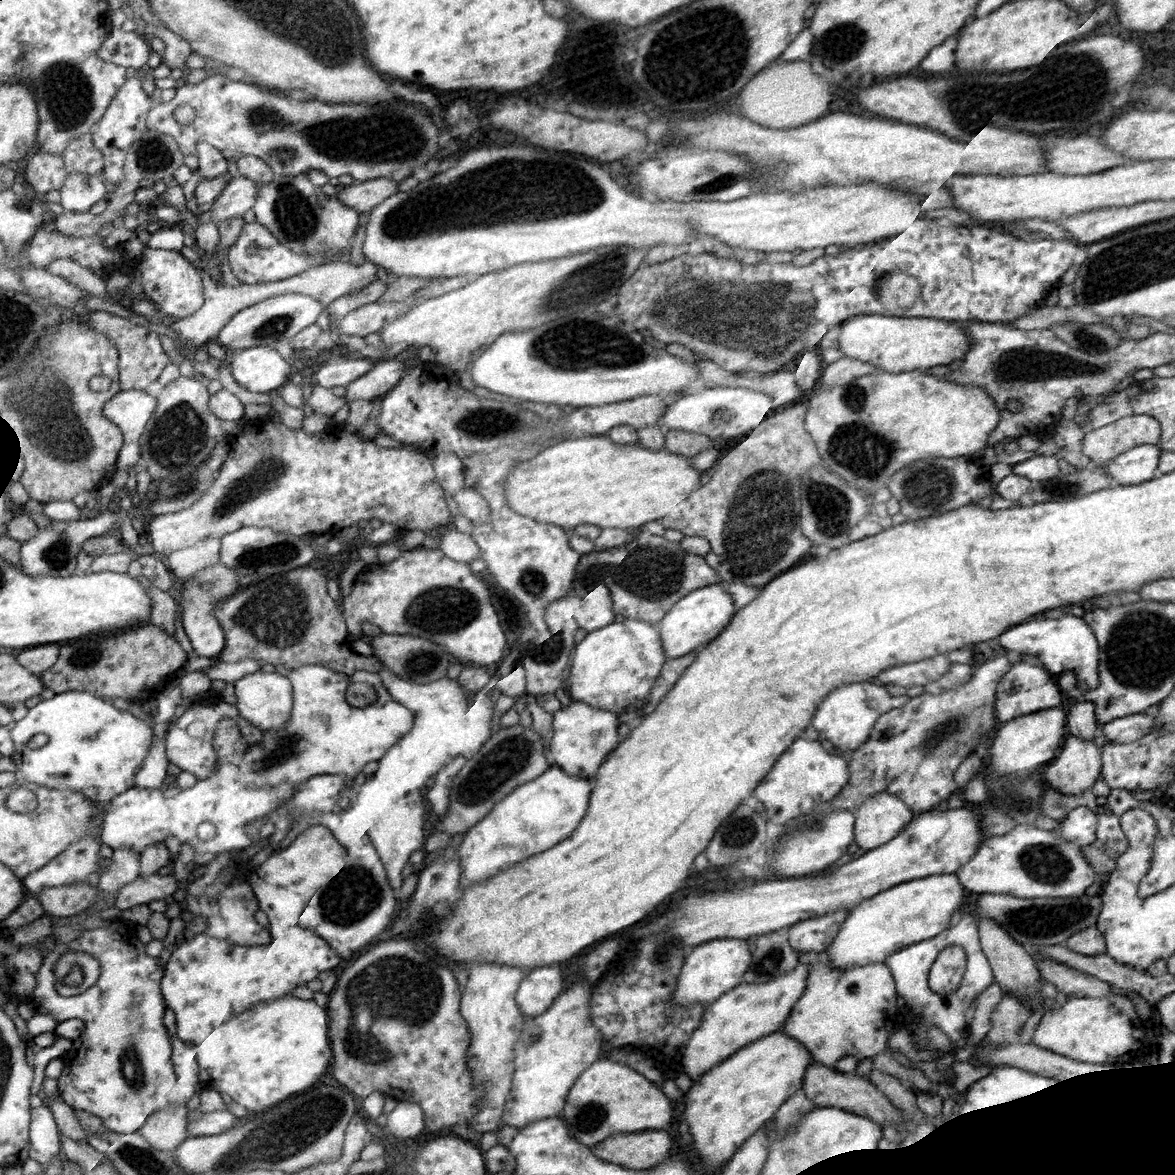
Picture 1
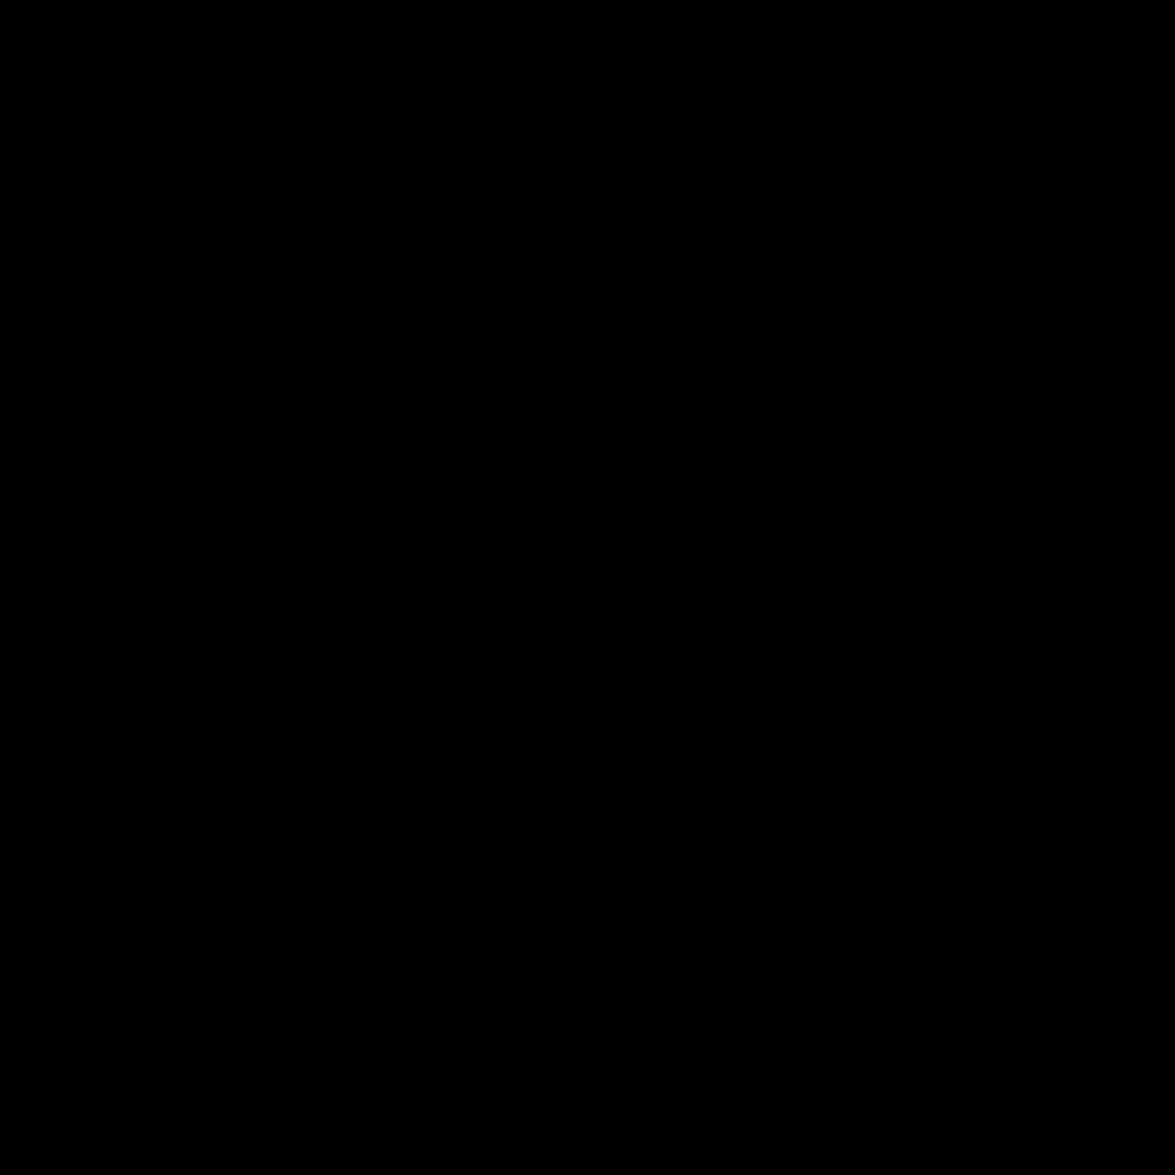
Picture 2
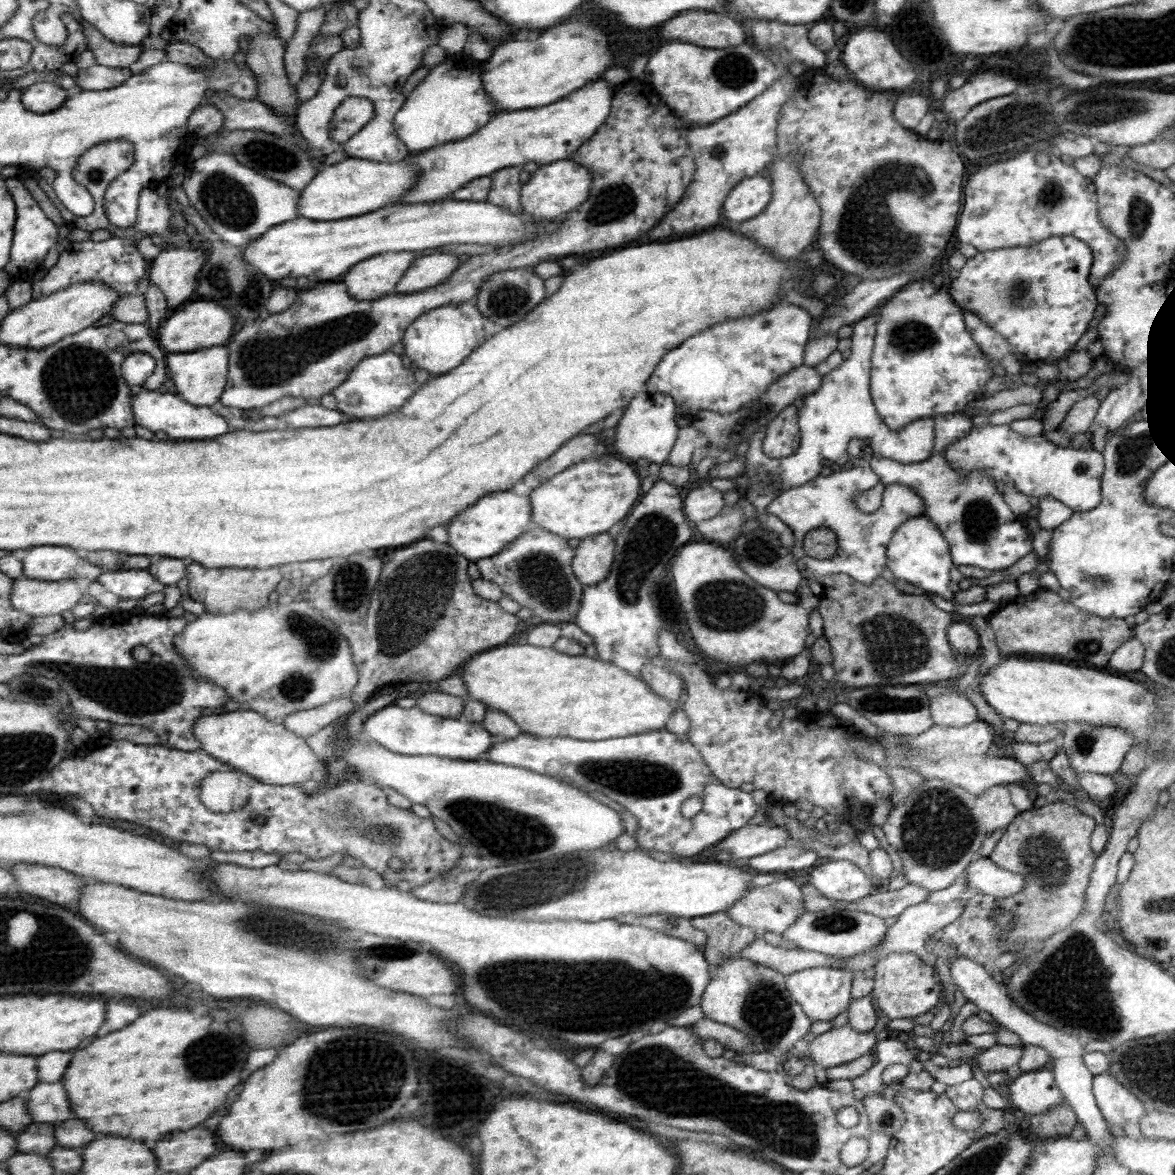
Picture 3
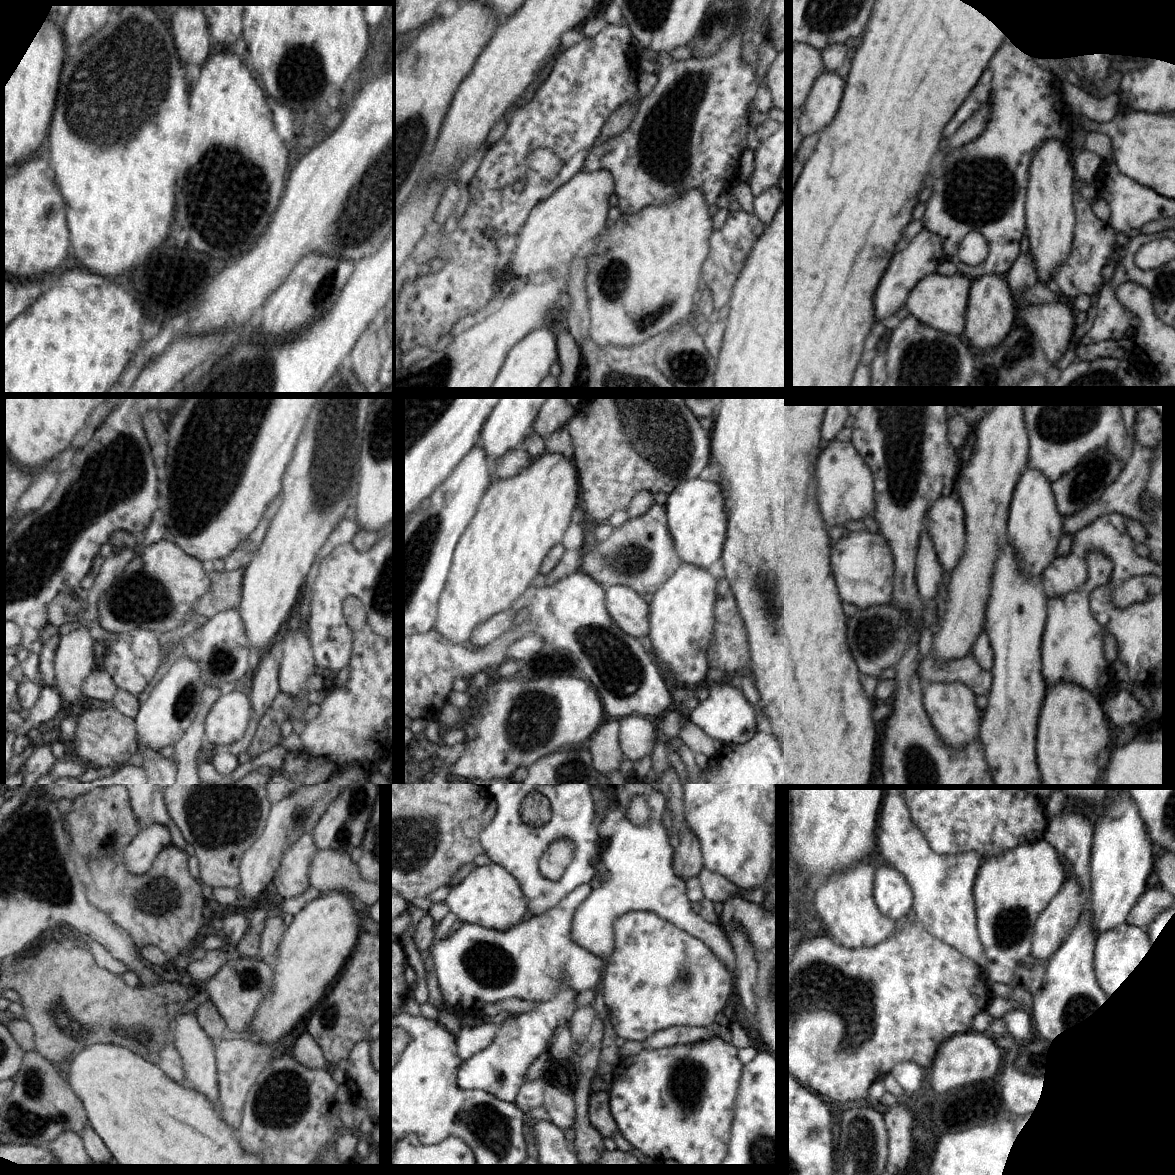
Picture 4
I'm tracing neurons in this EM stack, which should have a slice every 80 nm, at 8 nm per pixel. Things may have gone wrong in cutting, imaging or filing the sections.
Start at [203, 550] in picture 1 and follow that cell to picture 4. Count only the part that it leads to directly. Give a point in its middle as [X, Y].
[331, 869]

